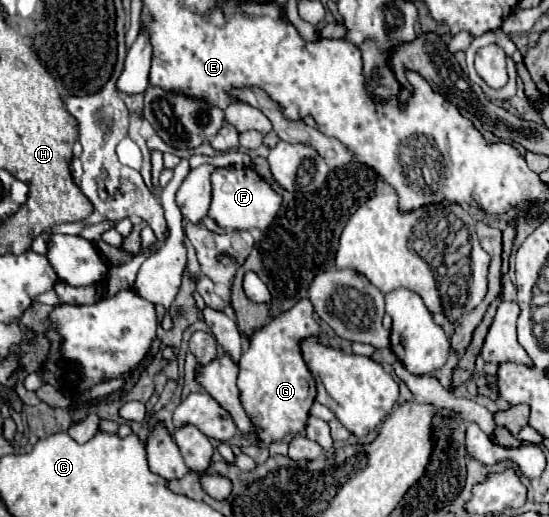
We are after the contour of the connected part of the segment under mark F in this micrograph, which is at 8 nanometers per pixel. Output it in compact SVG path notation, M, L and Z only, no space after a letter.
M219 168L213 176L213 198L211 198L211 208L209 216L227 230L251 230L259 228L265 230L273 218L277 216L277 210L281 208L281 194L277 194L253 168Z

